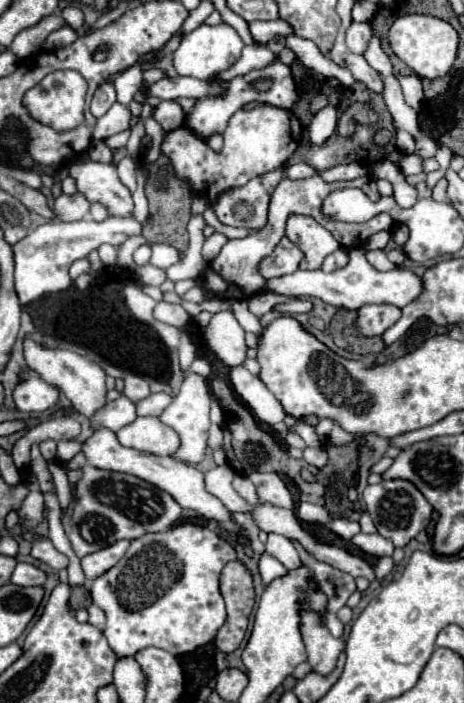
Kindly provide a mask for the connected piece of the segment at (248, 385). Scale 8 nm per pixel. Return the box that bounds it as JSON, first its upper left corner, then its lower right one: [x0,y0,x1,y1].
[230,366,286,424]

